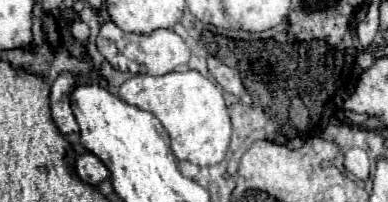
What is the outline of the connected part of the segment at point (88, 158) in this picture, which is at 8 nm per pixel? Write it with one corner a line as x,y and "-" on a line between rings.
90,152
78,156
78,160
76,160
76,172
78,172
80,180
84,180
86,184
92,184
92,186
98,186
100,182
110,178
108,168
94,154
90,154

